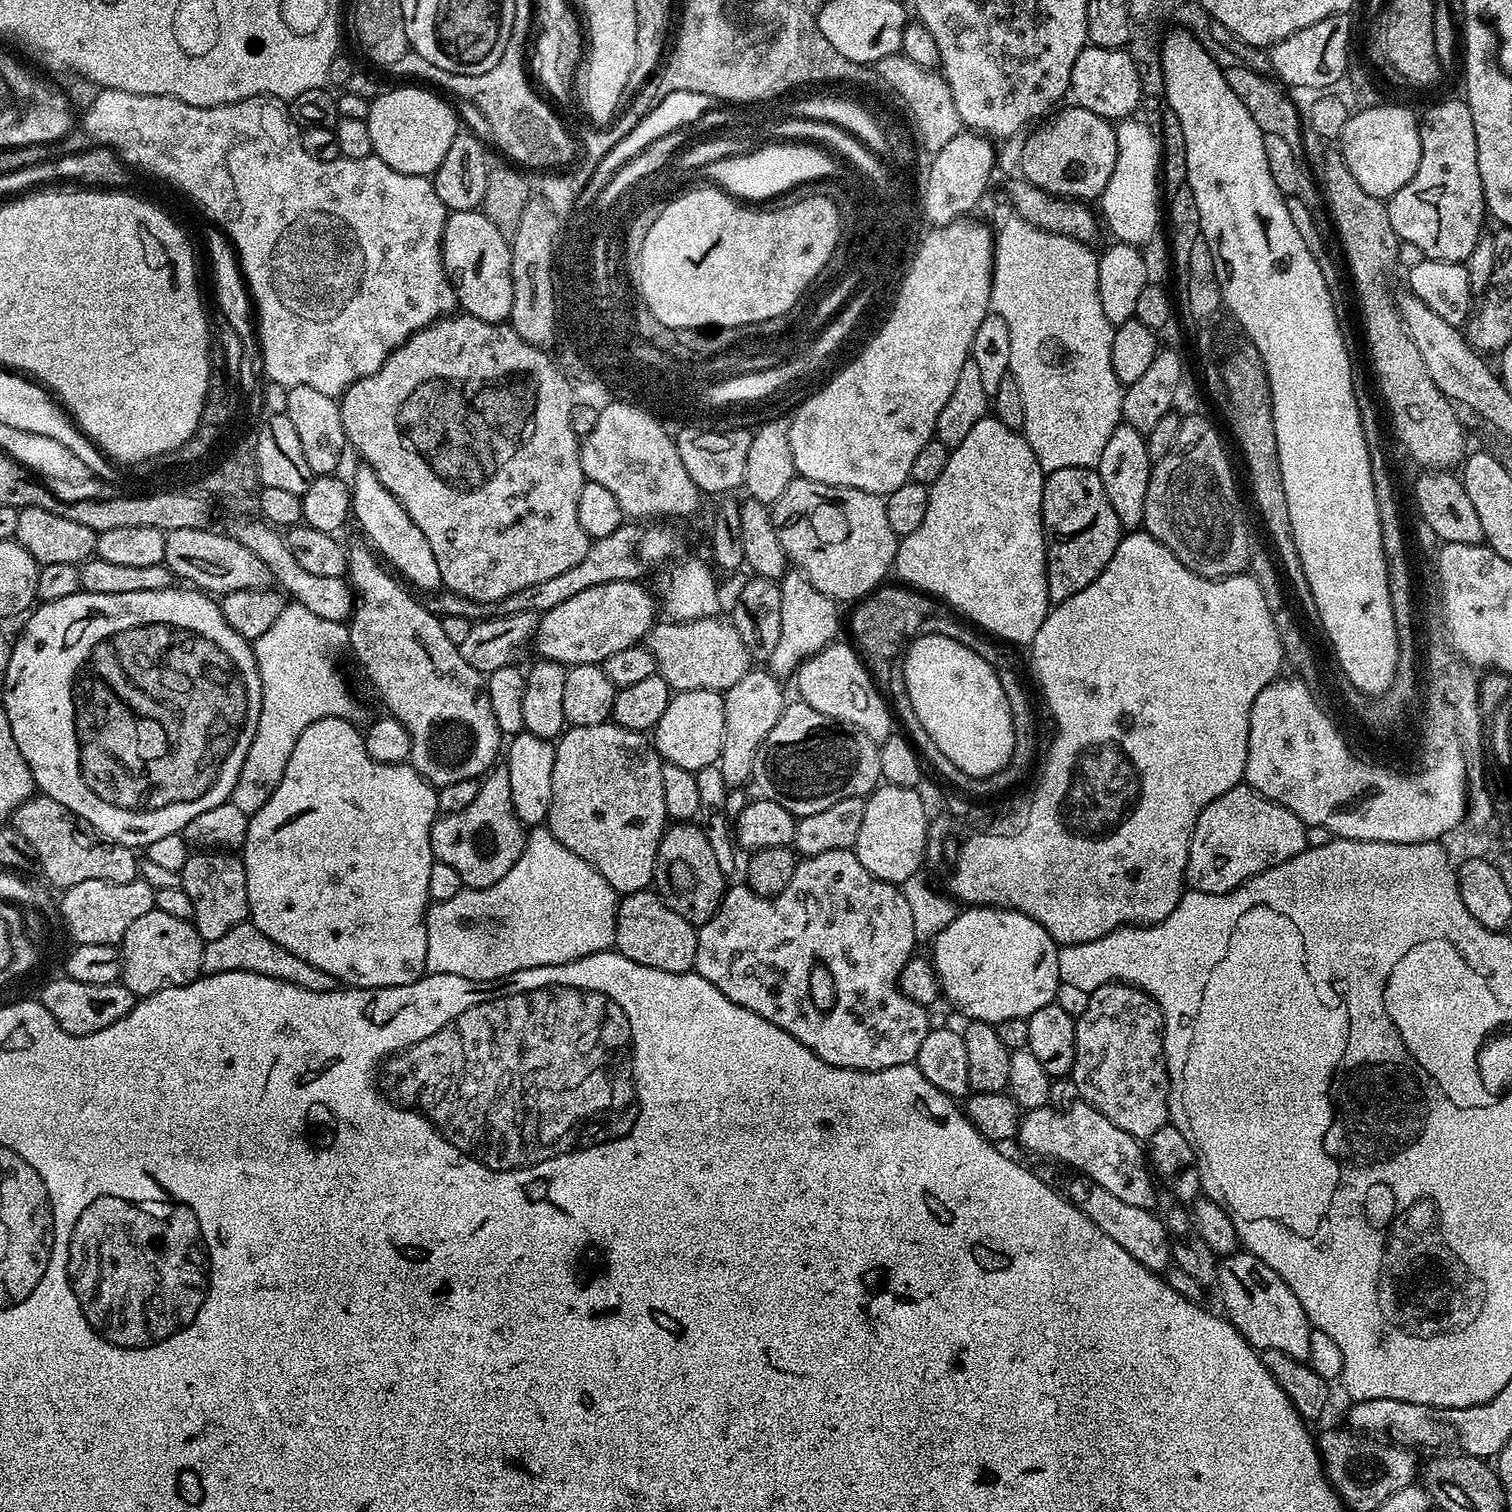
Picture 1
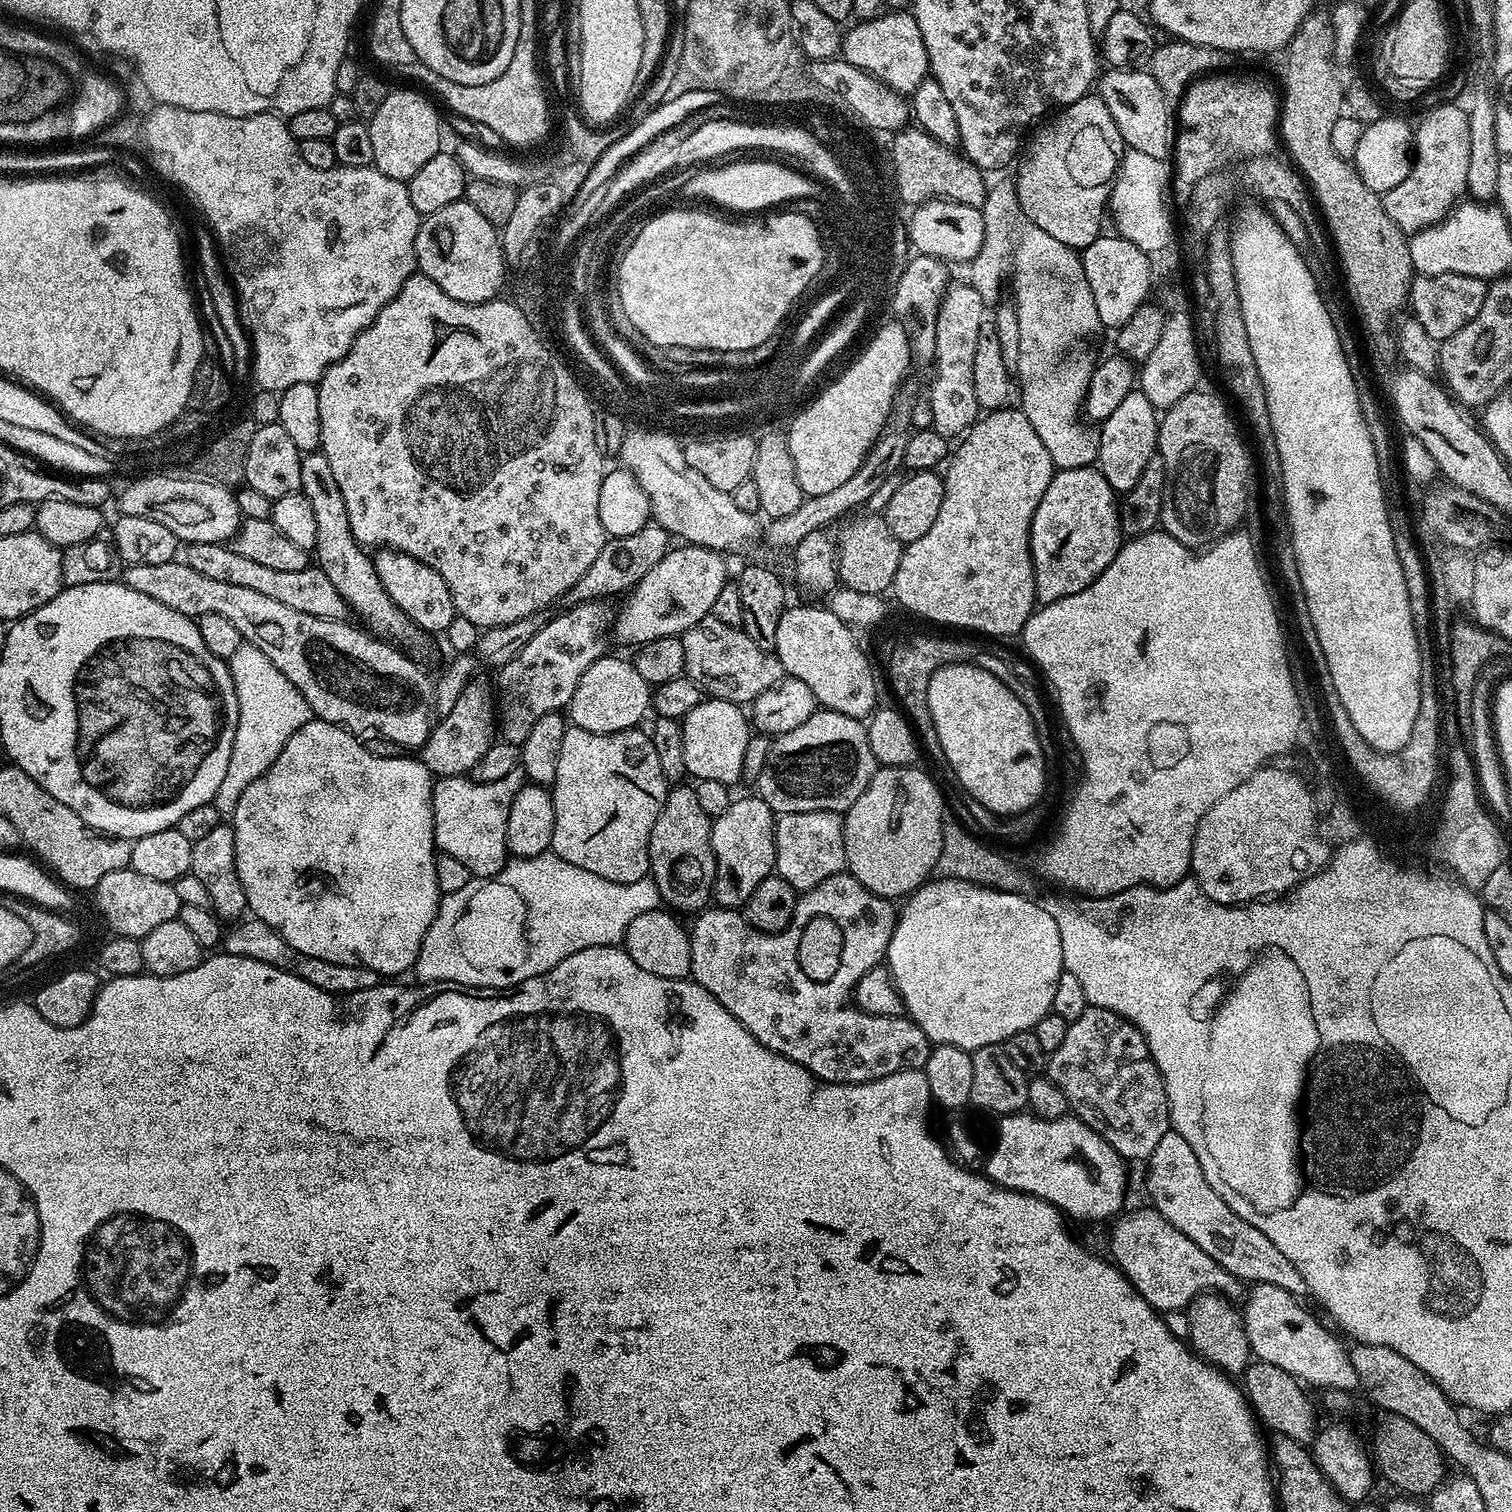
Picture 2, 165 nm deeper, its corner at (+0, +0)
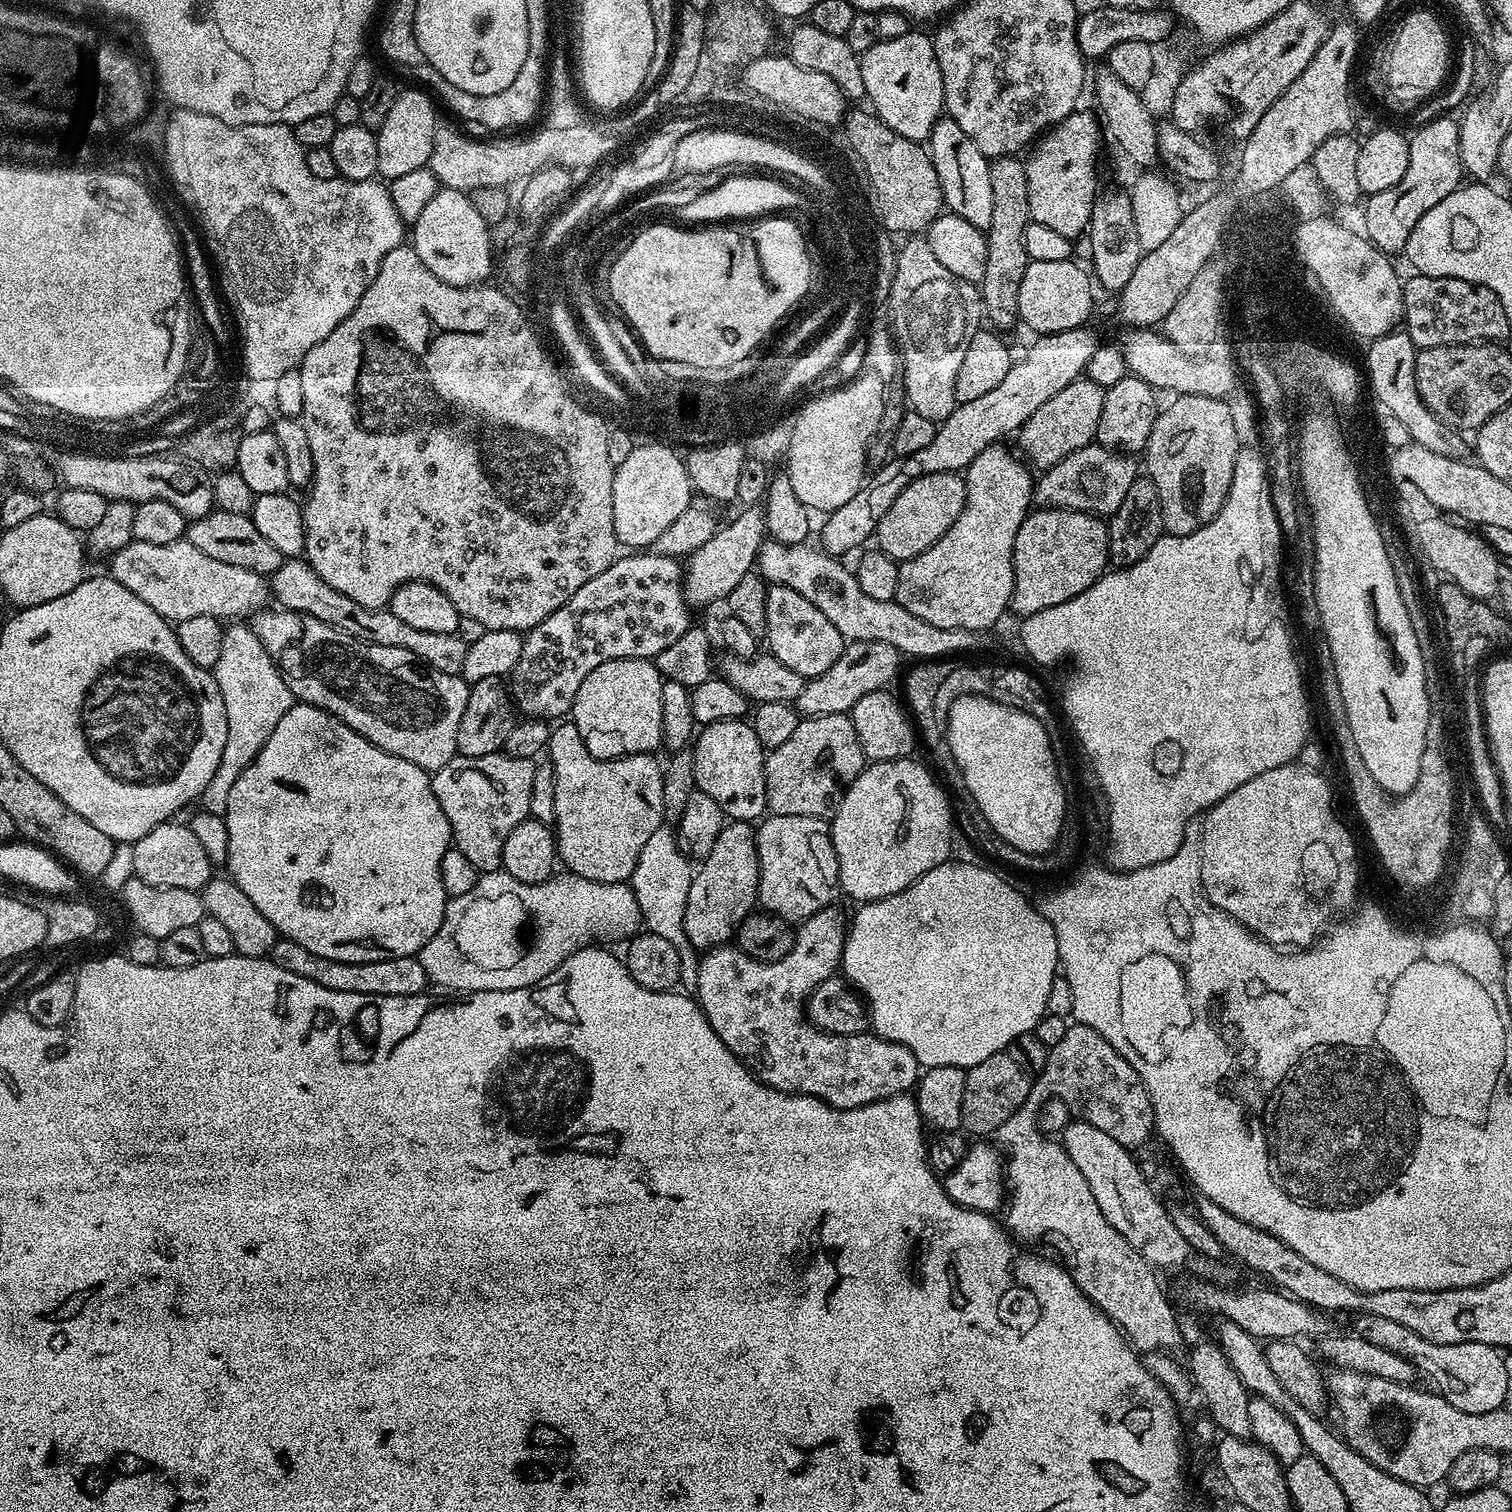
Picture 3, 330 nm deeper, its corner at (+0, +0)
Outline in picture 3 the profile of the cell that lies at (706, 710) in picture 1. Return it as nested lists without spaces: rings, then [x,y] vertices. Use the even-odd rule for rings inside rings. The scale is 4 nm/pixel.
[[[739,719],[703,725],[691,749],[694,762],[692,773],[697,789],[710,794],[710,798],[714,798],[718,806],[722,806],[729,821],[756,822],[765,815],[768,807],[764,785],[766,750],[760,745],[753,725],[744,723],[743,719]]]

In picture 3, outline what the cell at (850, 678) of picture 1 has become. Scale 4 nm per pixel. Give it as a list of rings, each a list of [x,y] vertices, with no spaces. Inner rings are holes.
[[[773,584],[768,589],[766,626],[766,643],[772,647],[769,648],[771,655],[776,656],[778,662],[782,662],[782,666],[790,666],[790,670],[805,678],[820,676],[826,670],[830,670],[830,666],[838,662],[846,647],[844,637],[822,611],[808,602],[802,594],[788,589],[785,585]]]

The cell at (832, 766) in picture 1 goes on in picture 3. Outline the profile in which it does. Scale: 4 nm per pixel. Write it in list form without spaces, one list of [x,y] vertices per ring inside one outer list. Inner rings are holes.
[[[839,712],[829,716],[810,716],[799,721],[797,729],[782,746],[771,749],[764,762],[764,785],[768,799],[767,811],[774,816],[827,817],[840,803],[845,788],[866,767],[866,757],[858,742],[851,715]]]

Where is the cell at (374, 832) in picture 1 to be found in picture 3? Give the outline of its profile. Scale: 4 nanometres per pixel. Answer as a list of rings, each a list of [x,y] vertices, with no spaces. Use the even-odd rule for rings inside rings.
[[[296,702],[286,714],[282,714],[282,722],[278,722],[278,726],[274,726],[274,734],[270,734],[270,738],[266,738],[266,746],[262,746],[262,750],[256,755],[254,762],[250,762],[250,766],[246,766],[246,770],[242,770],[242,774],[238,774],[238,782],[234,782],[234,787],[230,789],[230,802],[226,802],[223,818],[226,822],[226,834],[230,834],[230,850],[226,865],[227,875],[238,886],[238,890],[242,890],[242,894],[246,894],[246,898],[250,898],[250,902],[254,902],[254,906],[258,906],[258,910],[262,910],[262,914],[266,914],[266,918],[270,918],[270,922],[276,927],[277,933],[283,939],[298,942],[298,946],[306,946],[306,950],[310,950],[310,954],[318,954],[322,958],[334,958],[338,962],[354,962],[355,964],[358,962],[378,962],[390,958],[416,956],[424,949],[426,942],[430,942],[430,938],[434,938],[434,934],[438,934],[438,926],[443,924],[444,911],[450,899],[442,886],[440,867],[442,866],[442,854],[446,854],[446,850],[452,844],[452,831],[446,814],[442,814],[442,806],[438,806],[438,798],[434,798],[432,777],[418,766],[414,766],[414,762],[406,762],[406,758],[398,758],[394,754],[374,746],[366,738],[362,738],[357,732],[350,730],[350,726],[346,726],[338,718],[331,716],[326,710]]]

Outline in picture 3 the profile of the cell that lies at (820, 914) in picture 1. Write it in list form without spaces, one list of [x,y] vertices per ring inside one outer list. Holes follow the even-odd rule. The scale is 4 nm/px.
[[[824,908],[803,921],[795,929],[792,949],[780,960],[755,960],[736,946],[707,949],[699,957],[696,996],[704,1017],[710,1026],[714,1026],[714,1034],[726,1042],[738,1059],[754,1069],[756,1079],[780,1092],[817,1096],[832,1108],[857,1108],[883,1100],[885,1096],[915,1089],[922,1066],[905,1044],[895,1044],[893,1040],[883,1040],[868,1032],[859,1032],[857,1036],[835,1036],[808,1023],[804,1005],[808,995],[823,980],[829,980],[842,964],[846,920],[840,917],[838,908]]]

